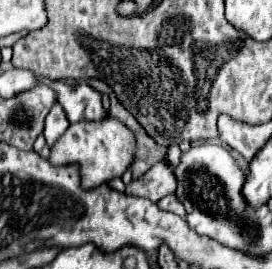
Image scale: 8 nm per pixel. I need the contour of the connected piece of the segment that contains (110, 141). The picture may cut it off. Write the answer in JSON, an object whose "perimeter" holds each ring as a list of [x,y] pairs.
{"perimeter":[[[106,116],[100,122],[76,122],[72,124],[52,146],[50,162],[52,164],[80,164],[82,186],[98,186],[110,182],[116,176],[122,176],[136,160],[136,136],[114,116]]]}

